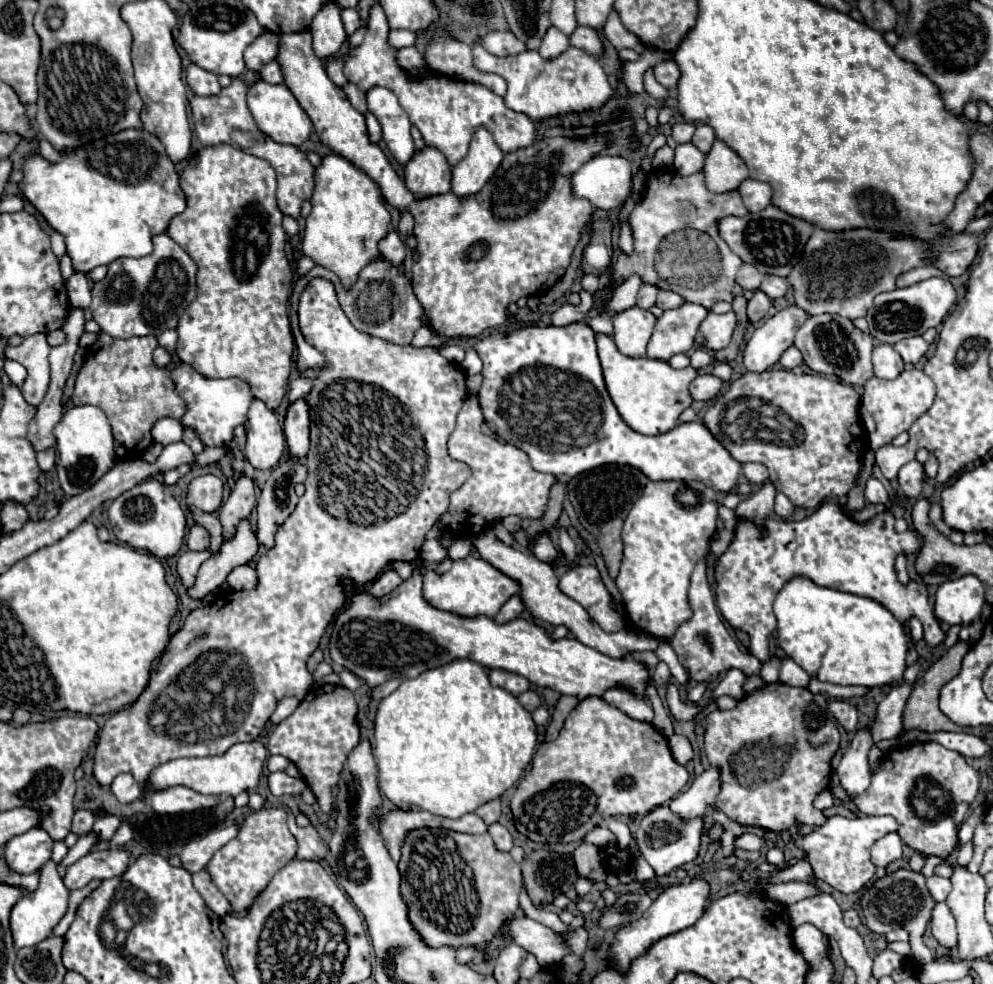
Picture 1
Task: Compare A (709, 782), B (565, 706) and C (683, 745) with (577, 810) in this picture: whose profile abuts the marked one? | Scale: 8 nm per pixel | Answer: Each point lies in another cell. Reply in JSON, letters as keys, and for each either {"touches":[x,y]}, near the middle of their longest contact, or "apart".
{"A":{"touches":[680,791]},"B":{"touches":[563,723]},"C":{"touches":[673,754]}}

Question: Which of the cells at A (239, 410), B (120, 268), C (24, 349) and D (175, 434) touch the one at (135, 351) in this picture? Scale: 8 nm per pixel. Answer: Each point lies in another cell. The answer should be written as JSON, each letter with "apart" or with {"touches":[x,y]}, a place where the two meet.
{"A":{"touches":[177,394]},"B":{"touches":[126,337]},"C":"apart","D":{"touches":[159,419]}}

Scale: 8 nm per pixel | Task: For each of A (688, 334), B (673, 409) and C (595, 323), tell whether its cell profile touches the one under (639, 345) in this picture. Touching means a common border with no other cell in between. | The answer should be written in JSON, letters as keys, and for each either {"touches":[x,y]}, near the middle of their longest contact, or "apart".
{"A":{"touches":[650,337]},"B":{"touches":[622,353]},"C":{"touches":[612,326]}}

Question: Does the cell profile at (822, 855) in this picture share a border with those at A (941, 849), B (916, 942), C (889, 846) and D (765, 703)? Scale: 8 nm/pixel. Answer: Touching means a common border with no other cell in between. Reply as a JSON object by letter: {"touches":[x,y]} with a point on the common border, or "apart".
{"A":{"touches":[883,814]},"B":{"touches":[866,887]},"C":{"touches":[874,843]},"D":{"touches":[821,824]}}

